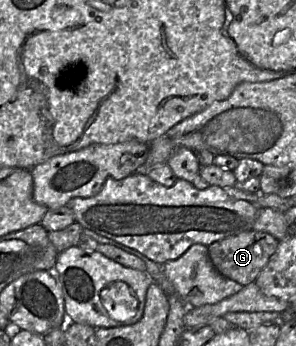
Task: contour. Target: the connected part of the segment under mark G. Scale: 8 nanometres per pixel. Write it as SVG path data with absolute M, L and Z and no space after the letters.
M252 230L218 240L207 247L216 270L244 287L255 281L278 244L271 234Z

